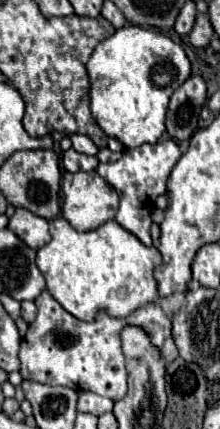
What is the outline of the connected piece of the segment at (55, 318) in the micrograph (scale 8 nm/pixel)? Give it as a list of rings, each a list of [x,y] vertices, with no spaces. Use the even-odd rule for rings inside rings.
[[[46,289],[34,303],[38,307],[38,315],[30,323],[20,345],[20,375],[36,383],[64,385],[74,391],[92,391],[112,401],[120,401],[126,395],[128,381],[126,357],[120,347],[122,329],[126,325],[144,329],[156,349],[162,349],[164,339],[172,335],[172,319],[160,309],[158,303],[150,303],[144,311],[136,311],[136,315],[130,315],[128,319],[112,319],[108,313],[100,311],[96,321],[90,323],[70,315]]]

